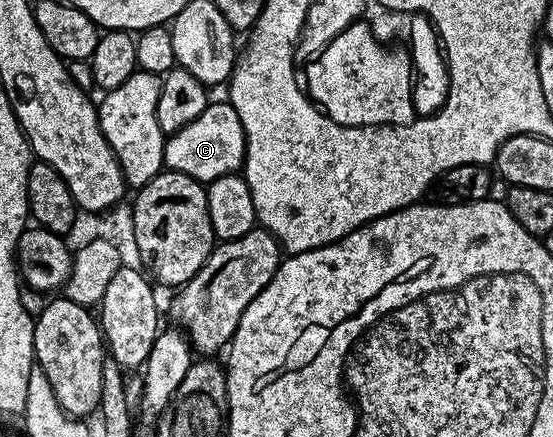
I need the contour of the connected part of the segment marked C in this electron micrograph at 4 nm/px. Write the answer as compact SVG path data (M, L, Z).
M227 100L209 101L208 106L186 128L167 135L164 143L164 165L169 170L177 170L197 182L210 183L223 174L237 173L244 164L244 129L238 112L234 112Z

